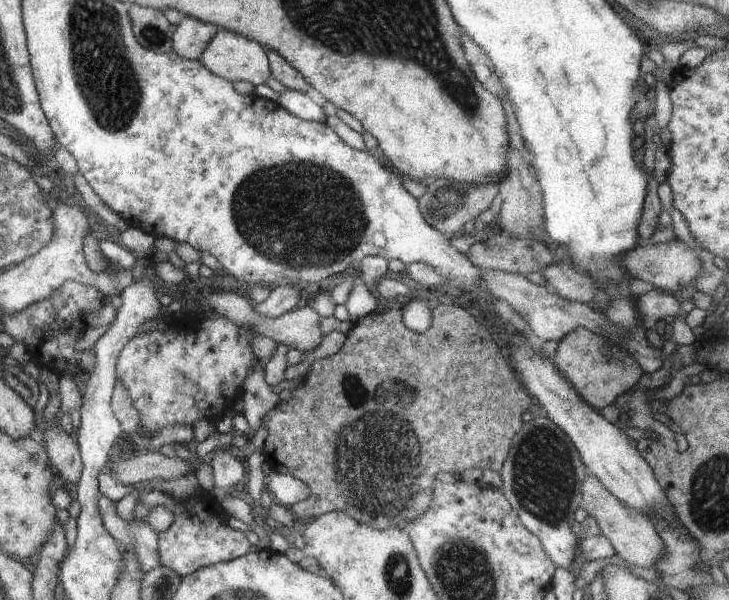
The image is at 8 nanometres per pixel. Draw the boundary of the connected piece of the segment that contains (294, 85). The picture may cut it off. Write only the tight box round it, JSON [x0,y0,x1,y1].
[265,48,318,99]

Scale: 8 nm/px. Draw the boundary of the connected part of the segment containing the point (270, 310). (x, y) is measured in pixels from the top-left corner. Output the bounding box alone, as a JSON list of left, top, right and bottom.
[253,284,300,318]

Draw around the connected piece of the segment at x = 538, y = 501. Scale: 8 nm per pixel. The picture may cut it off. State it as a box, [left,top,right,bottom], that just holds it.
[498,416,589,573]

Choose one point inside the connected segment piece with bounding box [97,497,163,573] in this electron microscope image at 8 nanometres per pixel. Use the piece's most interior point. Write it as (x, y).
(136, 536)

